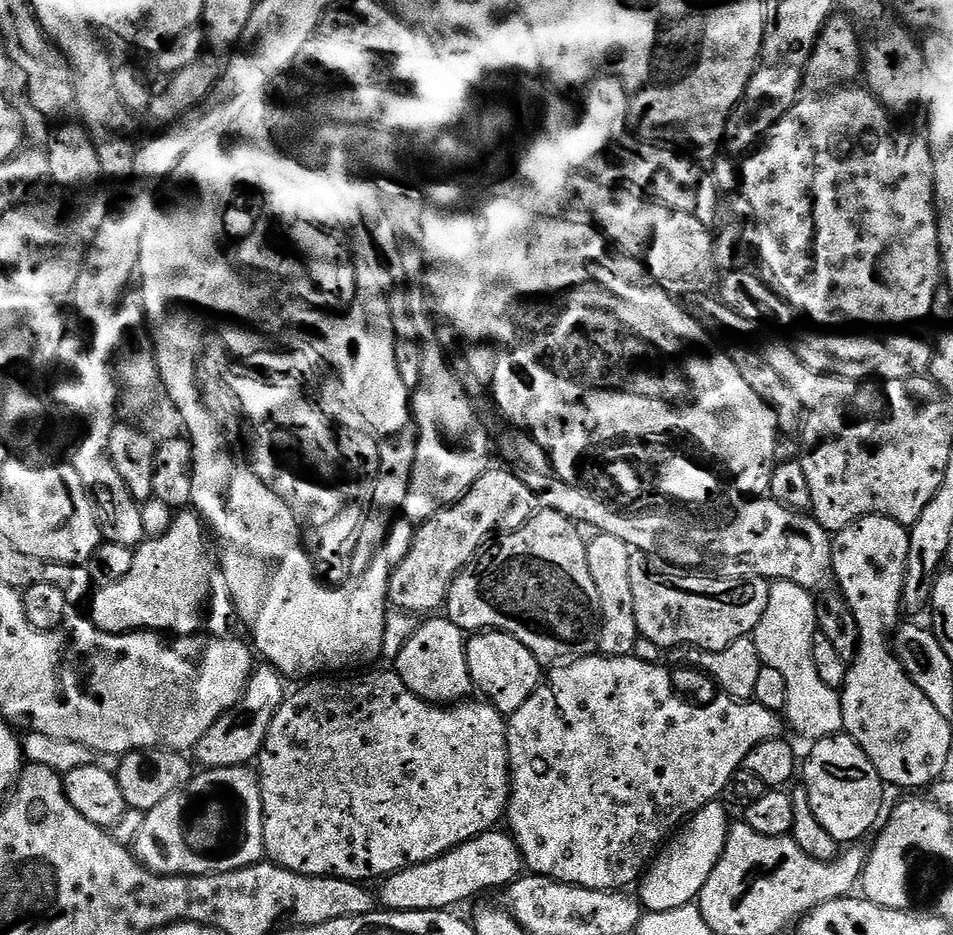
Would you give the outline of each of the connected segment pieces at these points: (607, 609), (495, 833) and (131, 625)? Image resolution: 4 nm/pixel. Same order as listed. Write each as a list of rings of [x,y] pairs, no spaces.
[[[601,532],[587,541],[586,562],[590,562],[590,578],[598,590],[600,603],[600,651],[601,656],[631,656],[639,639],[638,618],[634,618],[634,589],[630,586],[629,548],[622,538],[610,538]]]
[[[493,830],[484,832],[475,840],[467,840],[465,844],[450,849],[446,854],[430,862],[411,864],[401,872],[393,872],[381,883],[384,885],[381,886],[380,892],[378,891],[378,900],[389,912],[443,912],[455,909],[457,907],[455,904],[460,904],[463,900],[474,899],[479,892],[488,892],[491,888],[507,889],[508,885],[519,880],[525,872],[524,855],[518,842],[507,831]]]
[[[192,510],[181,511],[179,515],[173,519],[170,530],[166,534],[145,539],[144,543],[141,544],[139,548],[135,549],[135,551],[133,551],[132,565],[130,566],[130,570],[126,573],[126,575],[118,582],[114,582],[110,586],[99,589],[99,591],[97,591],[95,595],[91,597],[90,605],[91,604],[92,613],[90,613],[90,619],[92,623],[95,624],[97,628],[101,628],[101,630],[104,632],[114,632],[117,634],[123,634],[125,632],[159,632],[161,634],[171,634],[173,637],[198,636],[201,634],[227,637],[229,633],[231,633],[228,631],[230,631],[232,628],[232,620],[234,624],[232,595],[226,586],[226,578],[222,574],[222,570],[220,569],[213,549],[210,547],[210,540],[206,535],[205,525],[202,523],[199,515],[197,515],[197,513]]]

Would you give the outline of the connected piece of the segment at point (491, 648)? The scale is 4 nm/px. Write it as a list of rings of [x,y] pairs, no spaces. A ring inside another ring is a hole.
[[[478,632],[468,642],[468,665],[472,687],[499,712],[511,714],[534,694],[542,679],[542,662],[518,638],[505,632]]]

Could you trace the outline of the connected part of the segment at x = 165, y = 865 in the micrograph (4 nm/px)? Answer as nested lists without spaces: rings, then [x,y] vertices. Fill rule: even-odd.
[[[251,767],[201,771],[193,775],[192,781],[182,791],[170,794],[166,802],[158,802],[158,806],[145,812],[144,816],[142,830],[134,843],[134,855],[151,872],[160,876],[209,876],[215,872],[248,868],[265,859],[262,790],[259,775]]]

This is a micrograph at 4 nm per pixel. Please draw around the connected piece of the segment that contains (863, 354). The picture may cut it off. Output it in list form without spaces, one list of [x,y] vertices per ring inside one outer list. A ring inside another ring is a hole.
[[[812,330],[805,336],[794,340],[794,347],[798,358],[810,366],[818,374],[837,376],[847,380],[859,380],[861,382],[883,382],[885,380],[905,380],[911,376],[923,376],[932,367],[934,344],[924,336],[911,336],[908,330],[888,330],[885,336],[843,336],[840,330]]]

